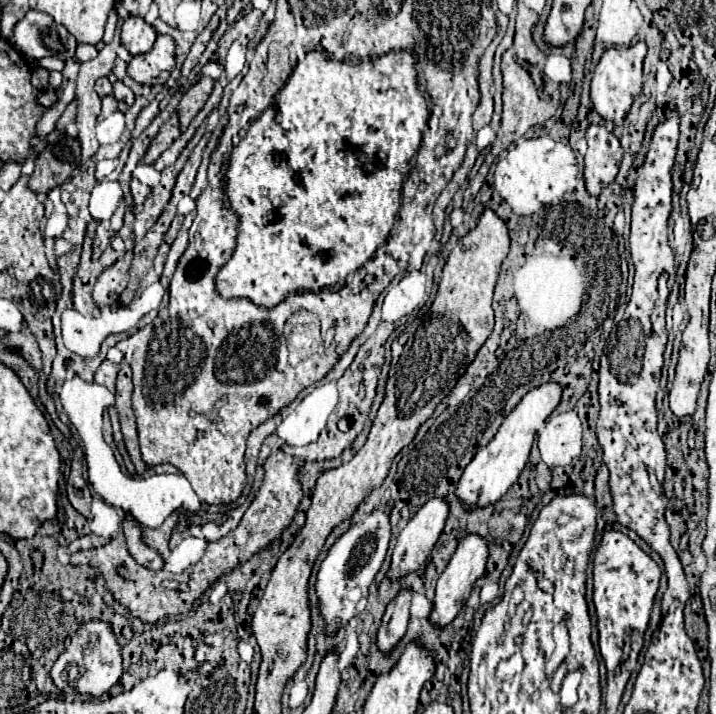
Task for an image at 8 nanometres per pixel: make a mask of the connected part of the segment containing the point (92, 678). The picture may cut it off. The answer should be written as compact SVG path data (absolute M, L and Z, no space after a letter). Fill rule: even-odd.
M88 621L78 627L70 645L56 659L50 675L52 675L52 681L58 685L58 689L64 693L74 693L76 689L78 693L100 697L120 681L122 671L124 671L122 647L118 645L112 627L106 621Z

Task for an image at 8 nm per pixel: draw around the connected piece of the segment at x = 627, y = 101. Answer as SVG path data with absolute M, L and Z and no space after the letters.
M638 41L630 47L624 49L606 49L596 65L594 77L592 77L592 85L590 85L590 99L594 103L594 109L598 111L598 115L606 121L614 121L614 123L622 123L624 115L628 113L632 99L640 93L642 89L642 61L646 55L646 43Z

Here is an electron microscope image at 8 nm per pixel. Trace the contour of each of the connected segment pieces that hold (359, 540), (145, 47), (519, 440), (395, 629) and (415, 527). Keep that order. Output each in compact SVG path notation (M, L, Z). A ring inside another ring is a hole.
M388 499L382 507L368 513L368 517L356 525L352 525L328 551L326 559L320 565L318 581L316 581L316 595L320 599L320 615L326 621L328 633L334 633L340 625L346 625L352 617L360 615L366 609L368 587L374 581L376 573L382 567L382 561L388 551L392 525L390 513L394 503Z
M130 15L122 23L122 45L130 51L130 55L140 55L152 49L156 41L156 31L142 17Z
M550 381L540 387L530 389L520 399L520 403L512 409L512 413L504 419L504 423L500 425L494 439L486 447L478 449L474 459L468 463L468 467L464 469L462 479L458 483L456 495L470 507L486 507L486 505L496 503L520 477L540 425L560 405L560 401L562 401L562 385L560 383Z
M400 589L398 595L388 603L386 613L382 617L382 625L378 629L378 649L388 653L406 633L406 625L410 619L410 601L412 591Z
M434 497L426 501L400 533L392 553L392 567L388 571L388 577L398 579L424 565L428 553L436 545L446 525L446 519L448 501L444 497Z

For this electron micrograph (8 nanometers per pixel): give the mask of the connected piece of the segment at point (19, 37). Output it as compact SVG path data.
M30 9L14 27L14 47L26 59L56 57L68 61L76 53L76 39L46 13Z

